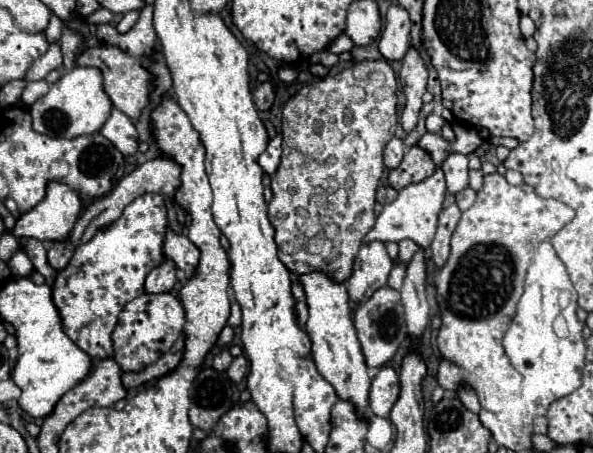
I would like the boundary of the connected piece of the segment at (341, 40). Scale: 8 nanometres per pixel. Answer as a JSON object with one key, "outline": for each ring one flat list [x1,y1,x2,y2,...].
{"outline":[[342,33,329,44,328,50,339,55,343,52,351,51,353,47,354,43,351,39,345,33]]}

